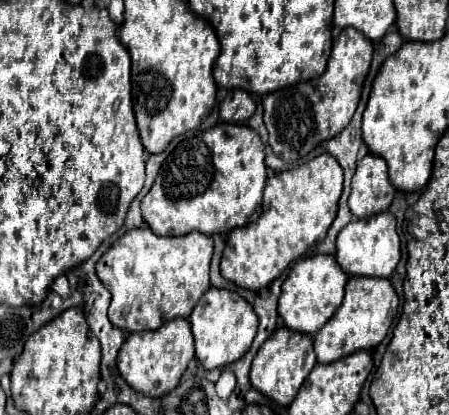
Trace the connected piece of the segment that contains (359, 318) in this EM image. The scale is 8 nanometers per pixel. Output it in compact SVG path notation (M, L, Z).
M350 277L342 305L314 337L318 363L338 361L358 349L374 349L388 335L394 319L398 317L398 307L400 299L390 281L378 281L378 277Z

